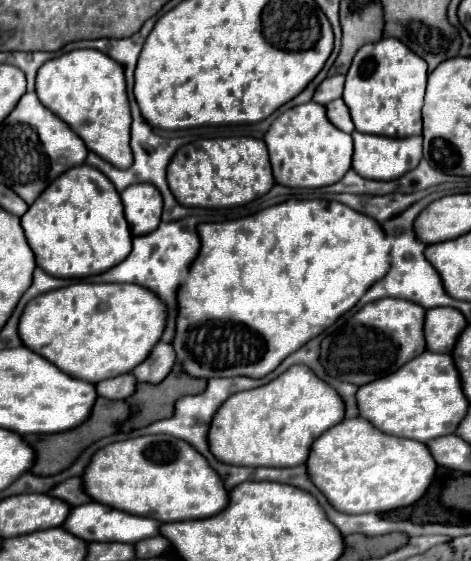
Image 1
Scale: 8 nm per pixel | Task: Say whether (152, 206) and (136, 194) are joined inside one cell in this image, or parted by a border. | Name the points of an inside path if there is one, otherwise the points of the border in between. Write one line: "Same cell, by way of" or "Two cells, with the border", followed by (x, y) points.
Same cell, by way of (150, 206)

